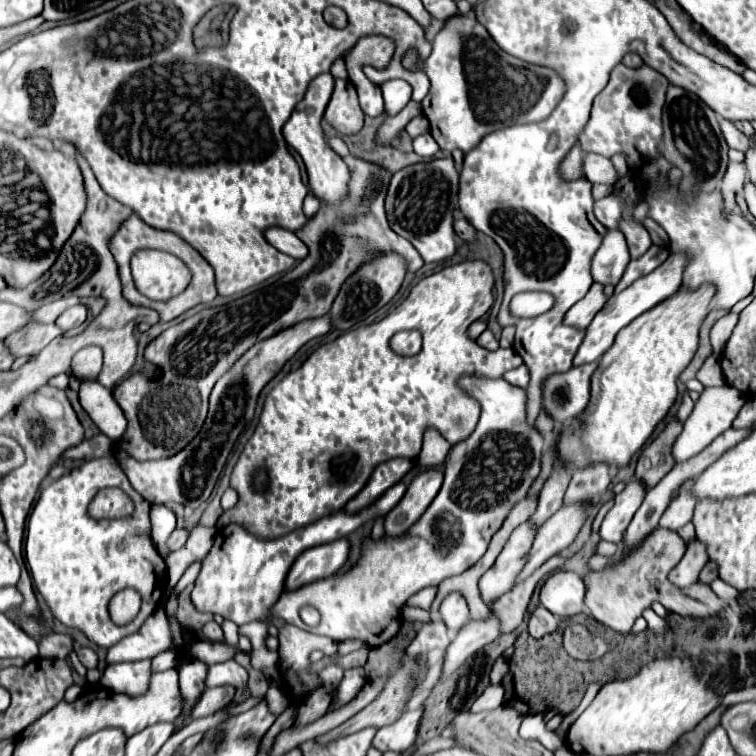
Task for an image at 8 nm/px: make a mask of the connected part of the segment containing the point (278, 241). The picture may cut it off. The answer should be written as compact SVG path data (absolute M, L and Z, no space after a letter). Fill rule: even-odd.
M284 228L274 230L272 244L274 244L280 252L284 252L284 254L296 258L296 260L302 260L302 258L308 254L308 248L298 240L298 236L296 236L294 232L290 232L290 230L284 230Z

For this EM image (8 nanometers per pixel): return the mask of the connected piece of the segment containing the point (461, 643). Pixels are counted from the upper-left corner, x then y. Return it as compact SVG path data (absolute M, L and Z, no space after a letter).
M490 604L488 618L470 620L452 640L452 644L446 648L446 662L444 662L446 674L452 674L456 668L464 664L464 660L468 660L468 656L472 656L474 652L478 652L482 646L486 646L488 642L492 642L498 636L500 636L498 620L494 620L494 610Z

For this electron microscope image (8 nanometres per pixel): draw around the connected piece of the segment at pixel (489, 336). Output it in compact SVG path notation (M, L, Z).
M484 330L484 332L476 338L476 342L478 342L480 346L484 346L486 350L498 350L498 346L500 346L498 340L494 338L494 334L492 334L490 330Z

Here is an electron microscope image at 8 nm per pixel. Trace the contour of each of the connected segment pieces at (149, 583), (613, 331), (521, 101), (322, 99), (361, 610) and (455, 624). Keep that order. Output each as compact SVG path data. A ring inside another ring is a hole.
M112 456L106 458L96 458L88 460L82 466L74 468L70 474L54 480L48 484L42 492L40 498L30 514L28 520L28 534L26 534L26 564L30 568L30 576L38 588L38 592L44 596L48 608L52 614L66 624L68 628L84 632L94 644L98 646L114 646L122 638L138 632L138 628L144 624L144 620L158 608L158 604L164 598L164 588L166 588L166 564L164 558L158 556L158 550L154 548L154 542L150 538L150 502L146 502L128 482L126 474L118 466L118 462ZM102 488L122 488L136 504L136 510L128 518L120 520L94 520L88 516L88 504L96 496L98 490ZM122 588L134 588L142 594L142 612L126 624L126 626L116 626L110 620L108 614L108 602L110 598L122 590Z
M670 252L670 256L664 260L664 264L660 264L656 270L638 278L626 290L610 296L606 300L604 308L594 316L594 320L586 328L586 336L584 336L580 348L574 356L574 366L582 366L582 364L588 364L588 362L600 360L600 356L614 344L614 338L616 338L618 330L622 330L626 324L630 324L630 320L634 320L642 312L650 310L658 302L672 296L678 290L678 284L682 284L682 268L686 268L686 256L682 256L682 252Z
M466 16L446 20L432 46L432 54L422 62L416 50L409 50L403 65L409 71L422 70L430 78L432 86L422 102L422 110L430 126L440 132L434 134L434 140L442 150L452 152L458 148L470 152L494 130L540 122L550 116L562 94L566 94L566 82L562 82L558 72L506 54L482 24Z
M329 72L316 76L308 86L306 96L294 108L290 120L284 124L284 138L302 156L302 160L306 164L306 172L308 172L308 186L312 188L312 194L324 204L338 204L338 200L342 200L342 196L346 196L346 188L350 182L348 166L326 144L322 128L320 128L320 122L322 122L322 116L330 102L332 92L334 92L334 76Z
M464 376L460 380L474 398L480 400L482 404L482 414L476 430L456 446L446 456L444 462L444 486L440 488L438 496L426 508L424 516L418 518L418 524L410 526L410 532L406 536L398 538L380 538L372 540L366 538L362 544L362 552L358 562L344 574L334 574L326 580L318 580L312 584L302 586L300 590L294 592L282 592L280 600L274 606L274 616L284 618L288 624L294 624L302 630L328 636L334 642L342 642L348 638L362 640L370 648L378 648L392 640L398 630L400 630L400 606L418 590L428 588L428 586L438 586L444 578L456 576L466 572L476 564L478 558L484 556L490 538L498 528L502 528L506 516L510 510L526 498L530 486L540 474L540 458L542 458L542 448L544 448L544 436L532 426L526 424L526 390L524 388L514 388L506 380L480 380L476 384L476 378ZM302 606L314 606L320 612L320 624L310 628L306 626L298 612Z
M458 592L448 594L448 596L442 600L442 606L440 606L440 618L444 620L444 624L446 624L452 632L460 630L460 628L468 622L468 618L470 618L466 600L462 600L462 596L458 596Z

